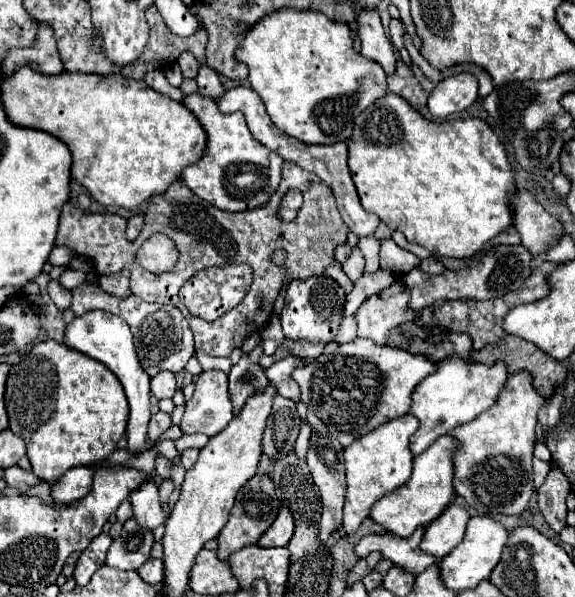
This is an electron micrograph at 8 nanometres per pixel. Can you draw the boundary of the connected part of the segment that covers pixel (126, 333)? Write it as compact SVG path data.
M93 310L85 316L75 318L65 332L65 344L69 348L81 350L81 354L105 364L123 384L127 400L129 400L129 422L127 422L127 452L133 456L143 454L153 446L153 442L147 436L147 424L149 424L149 376L145 376L145 370L139 364L131 330L123 318L117 318L115 314Z

